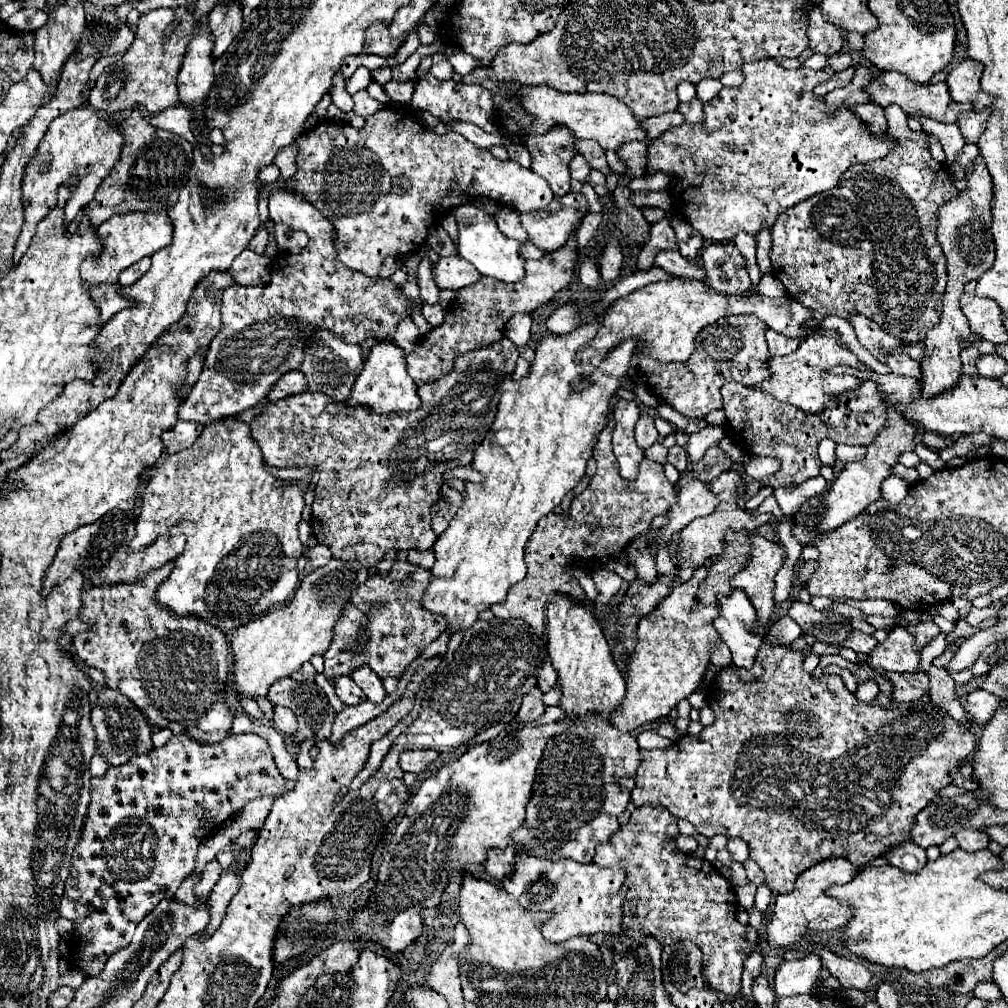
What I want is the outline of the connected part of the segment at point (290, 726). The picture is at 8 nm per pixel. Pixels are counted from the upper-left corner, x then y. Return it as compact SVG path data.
M275 706L273 708L273 726L277 732L281 734L293 734L295 728L297 728L297 720L295 720L295 714L289 710L289 708L283 708L283 706Z

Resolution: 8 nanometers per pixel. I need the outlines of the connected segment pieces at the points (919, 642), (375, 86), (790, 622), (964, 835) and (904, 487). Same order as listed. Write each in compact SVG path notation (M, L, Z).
M935 622L909 624L909 626L905 626L905 630L907 630L909 634L913 634L913 638L915 638L915 646L917 646L919 650L939 634L939 628L937 628Z
M372 80L372 82L368 85L367 91L369 92L369 95L372 98L375 98L379 102L383 102L385 104L390 103L390 99L387 97L387 95L383 90L382 85L380 85L378 82L375 82L375 80Z
M783 616L767 628L767 638L769 638L769 644L771 642L791 644L795 640L795 636L801 636L801 632L803 630L799 628L799 624L795 624L795 620L791 616Z
M961 830L955 834L959 848L965 852L977 852L977 850L985 850L989 844L989 836L981 830Z
M889 476L881 484L881 498L887 500L889 504L899 504L907 496L907 490L909 490L909 484L903 478Z

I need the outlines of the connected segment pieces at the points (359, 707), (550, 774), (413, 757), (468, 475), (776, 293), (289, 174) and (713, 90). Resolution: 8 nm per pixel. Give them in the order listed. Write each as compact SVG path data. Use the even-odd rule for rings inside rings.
M397 692L395 694L387 694L385 698L383 698L383 702L381 704L375 704L375 702L371 702L371 700L363 700L361 704L355 704L355 706L345 706L339 714L337 714L337 718L335 718L335 724L333 724L333 734L331 734L331 742L335 740L341 740L351 728L357 728L357 726L363 726L363 724L367 724L369 720L373 720L373 718L377 718L381 712L385 712L395 700L399 700L401 696L397 696Z
M555 596L555 598L551 600L551 604L547 606L547 652L549 652L549 658L551 658L553 668L557 670L557 686L561 688L561 694L563 694L561 700L559 700L559 706L561 706L563 712L565 712L565 720L573 720L573 722L577 722L575 726L581 726L581 728L567 728L563 734L553 736L553 738L549 740L549 744L545 746L541 764L537 766L537 780L533 782L533 796L531 796L531 800L529 800L529 804L527 804L527 816L525 816L521 828L513 830L511 840L513 840L517 846L521 846L523 850L527 850L531 856L537 856L537 858L545 858L545 860L565 860L565 858L569 858L569 860L575 860L575 862L579 862L579 864L587 864L587 862L591 862L593 856L595 856L595 846L601 844L601 842L607 842L609 836L619 828L617 816L627 808L627 804L629 804L629 800L631 800L631 790L635 788L635 770L637 770L637 766L639 766L639 762L641 762L641 758L639 758L639 744L637 744L637 740L635 740L633 736L629 736L629 734L625 734L625 732L613 728L613 726L609 724L609 720L607 720L609 714L621 704L621 700L623 700L623 696L625 696L625 680L623 680L619 668L617 668L615 662L613 662L613 656L611 656L609 646L607 646L607 640L605 640L605 636L603 636L603 632L601 632L601 628L599 628L599 624L597 624L597 620L589 614L589 610L587 610L585 606L573 602L573 600L565 598L565 596Z
M403 750L399 756L399 766L403 772L419 774L423 772L439 754L435 750Z
M461 466L461 468L455 468L455 470L451 472L451 476L453 476L453 478L457 478L457 480L463 480L463 482L479 482L479 480L483 478L479 472L471 470L469 466Z
M764 275L757 286L757 292L760 295L768 297L783 297L786 295L786 290L783 284L770 275Z
M292 143L290 146L285 147L280 150L277 154L273 163L278 166L280 170L280 176L278 181L285 181L292 178L296 173L296 156L297 156L297 145Z
M701 80L701 84L697 84L697 98L701 102L709 102L713 96L717 96L717 92L723 88L721 80Z

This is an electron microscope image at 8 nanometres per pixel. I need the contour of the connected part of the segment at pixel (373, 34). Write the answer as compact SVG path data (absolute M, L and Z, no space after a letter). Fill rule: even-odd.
M373 24L373 28L369 28L369 32L365 36L367 36L365 44L369 44L367 54L379 54L383 58L389 58L389 56L395 56L397 50L401 48L401 44L397 44L397 40L393 40L393 36L389 36L387 24Z

